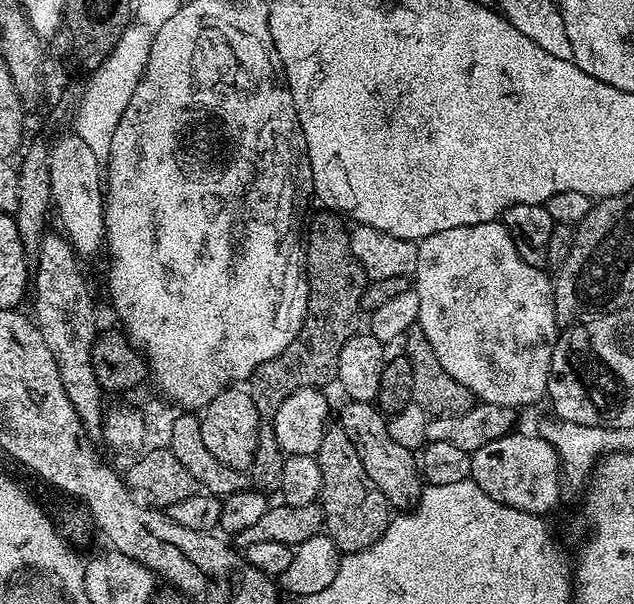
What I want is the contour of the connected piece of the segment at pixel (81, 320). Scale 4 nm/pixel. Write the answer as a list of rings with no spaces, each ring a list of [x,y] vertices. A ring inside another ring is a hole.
[[[46,232],[41,235],[40,247],[36,251],[38,262],[36,264],[35,261],[32,280],[32,297],[34,296],[35,302],[32,314],[39,331],[42,332],[42,338],[46,346],[50,349],[51,355],[54,356],[55,364],[58,365],[63,387],[74,405],[74,410],[78,412],[79,419],[82,420],[83,427],[86,428],[88,434],[96,438],[103,433],[106,417],[106,405],[104,406],[102,400],[104,391],[99,385],[96,374],[94,374],[91,360],[91,352],[98,333],[98,325],[96,326],[96,316],[94,314],[94,304],[90,300],[90,290],[78,264],[79,257],[71,246],[70,240],[61,233],[58,234]]]

